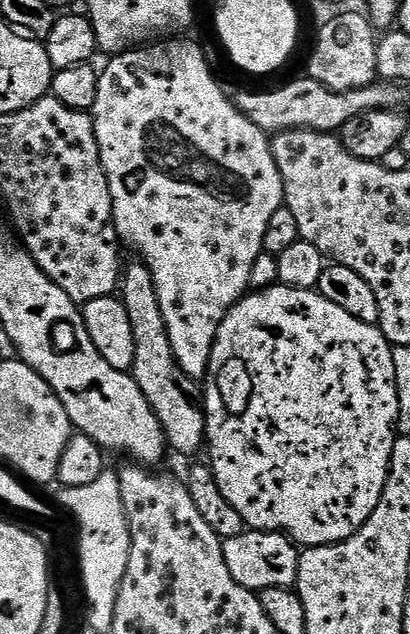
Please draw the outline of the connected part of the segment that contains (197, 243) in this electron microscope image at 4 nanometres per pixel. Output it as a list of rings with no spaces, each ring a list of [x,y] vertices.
[[[176,36],[171,40],[156,40],[137,49],[127,50],[125,54],[109,57],[108,67],[99,71],[98,100],[90,113],[98,140],[102,168],[110,184],[116,235],[127,249],[129,246],[136,253],[133,255],[139,256],[144,265],[150,268],[154,276],[154,288],[158,292],[158,304],[162,308],[162,320],[166,320],[170,348],[174,348],[174,356],[182,372],[186,372],[186,376],[190,379],[200,380],[208,373],[210,352],[214,348],[220,322],[249,289],[250,268],[263,251],[266,227],[270,224],[274,212],[278,212],[278,208],[284,205],[284,185],[278,172],[278,164],[274,164],[269,135],[262,128],[258,128],[258,124],[251,122],[236,107],[231,97],[227,98],[224,95],[223,88],[216,83],[216,78],[208,67],[208,58],[204,55],[203,48],[196,42],[183,42],[182,39],[183,37]]]

